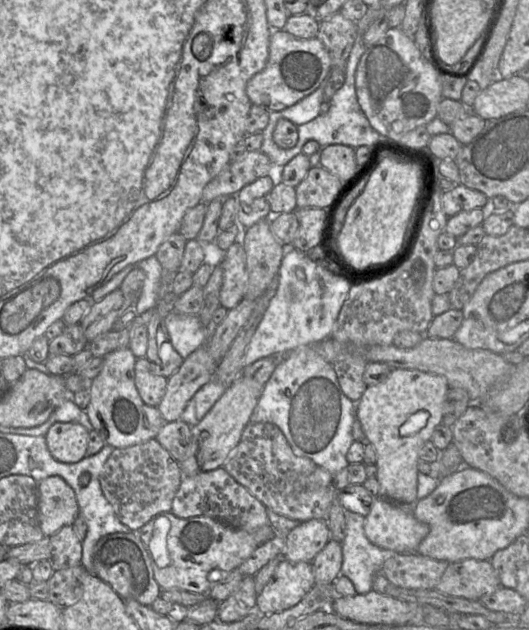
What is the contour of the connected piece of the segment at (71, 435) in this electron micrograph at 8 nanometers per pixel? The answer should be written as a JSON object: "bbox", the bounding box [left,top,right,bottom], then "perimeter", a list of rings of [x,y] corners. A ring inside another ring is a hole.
{"bbox":[45,422,89,463],"perimeter":[[[56,422],[45,435],[51,455],[62,463],[77,463],[87,456],[89,431],[79,423]]]}

